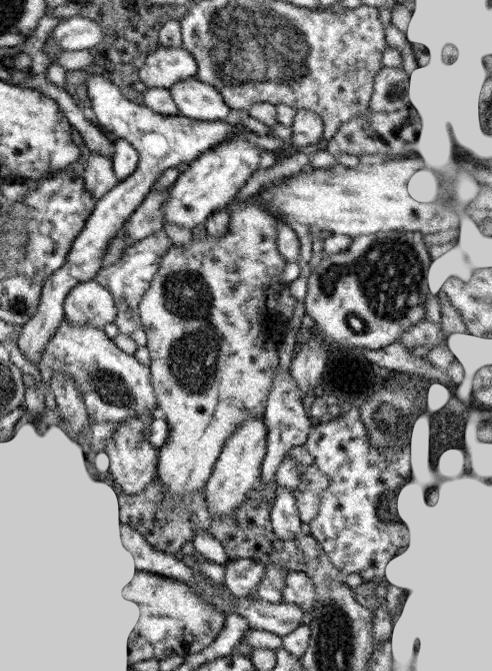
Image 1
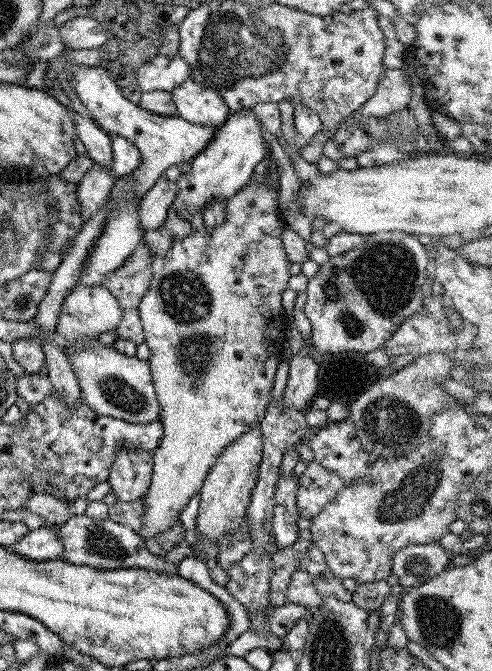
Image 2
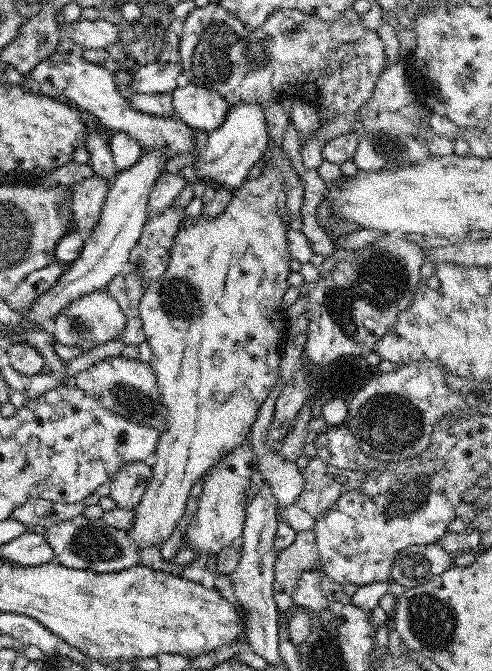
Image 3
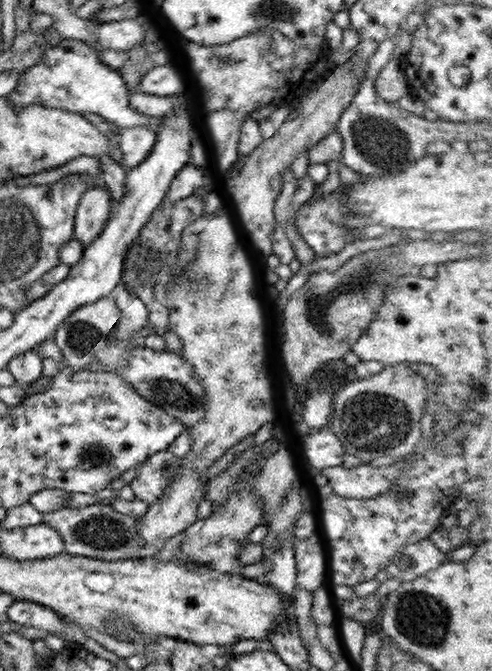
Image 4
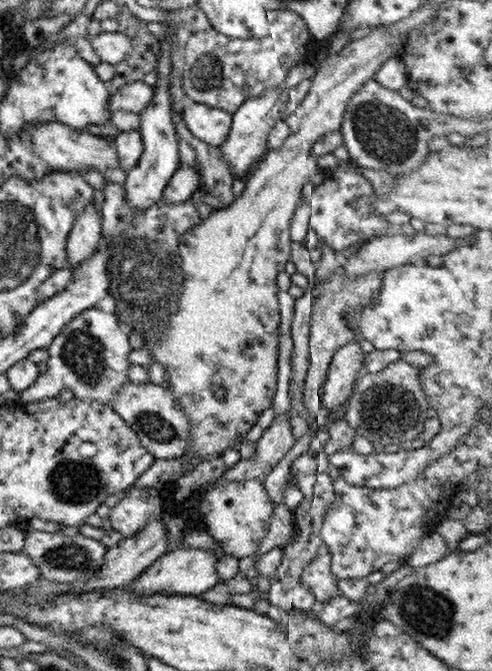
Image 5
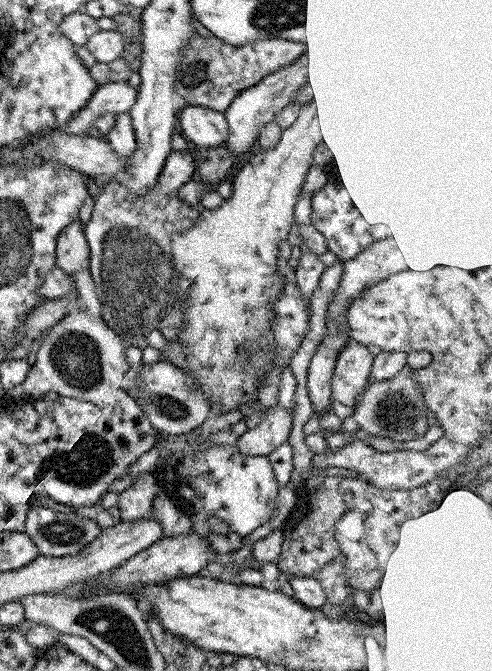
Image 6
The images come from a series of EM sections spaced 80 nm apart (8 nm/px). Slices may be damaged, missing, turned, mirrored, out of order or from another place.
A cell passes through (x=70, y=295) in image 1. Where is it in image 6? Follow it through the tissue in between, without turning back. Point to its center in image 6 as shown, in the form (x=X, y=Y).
(x=81, y=359)

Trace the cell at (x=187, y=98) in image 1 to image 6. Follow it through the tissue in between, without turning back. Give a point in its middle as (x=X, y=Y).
(x=201, y=127)

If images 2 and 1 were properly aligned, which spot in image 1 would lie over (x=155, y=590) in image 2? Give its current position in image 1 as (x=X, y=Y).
(x=155, y=590)

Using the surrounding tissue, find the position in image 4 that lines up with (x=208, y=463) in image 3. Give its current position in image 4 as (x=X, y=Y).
(x=239, y=445)

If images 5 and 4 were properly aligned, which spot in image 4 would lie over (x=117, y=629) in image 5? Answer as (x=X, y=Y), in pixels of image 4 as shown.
(x=135, y=603)

